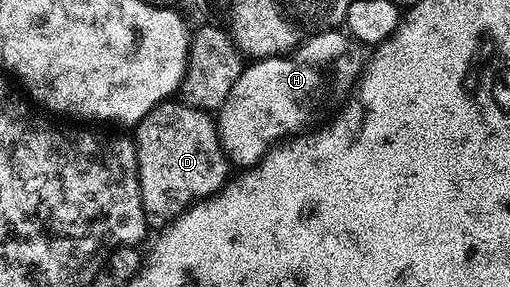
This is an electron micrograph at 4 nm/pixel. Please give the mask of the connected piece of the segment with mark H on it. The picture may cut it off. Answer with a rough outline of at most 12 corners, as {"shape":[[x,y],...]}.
{"shape":[[340,29],[249,62],[216,119],[254,167],[347,103],[365,62]]}

